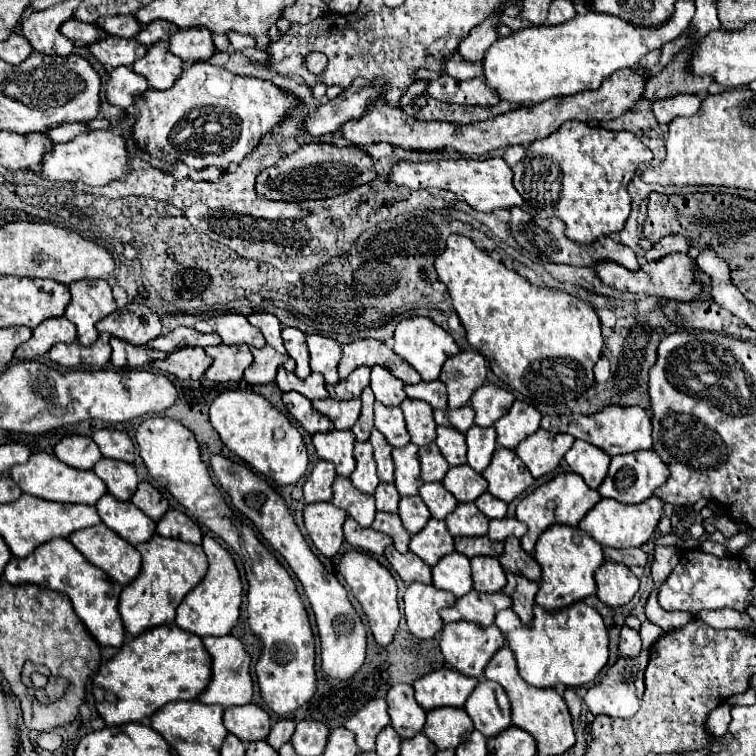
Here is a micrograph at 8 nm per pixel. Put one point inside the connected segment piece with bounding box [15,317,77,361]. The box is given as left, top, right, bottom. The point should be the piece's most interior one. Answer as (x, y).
(52, 331)

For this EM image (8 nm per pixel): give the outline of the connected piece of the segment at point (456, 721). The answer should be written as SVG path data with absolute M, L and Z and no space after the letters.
M437 707L427 711L423 733L437 745L437 749L455 749L473 731L473 721L465 709Z

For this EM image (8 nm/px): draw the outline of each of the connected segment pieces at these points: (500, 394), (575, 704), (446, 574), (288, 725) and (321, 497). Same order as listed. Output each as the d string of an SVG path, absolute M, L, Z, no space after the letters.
M489 383L483 385L471 397L471 407L475 409L475 423L479 427L491 427L497 419L501 419L509 411L513 401L515 397L511 391Z
M567 689L563 699L565 699L565 703L567 703L567 707L569 707L571 715L573 715L573 721L579 721L579 717L581 717L581 699L575 695L573 689Z
M453 551L445 555L433 567L433 585L443 591L451 591L455 597L463 597L471 591L471 567L463 553Z
M279 719L273 727L271 727L271 733L267 737L267 743L273 747L273 749L279 749L283 743L287 743L295 733L295 721L293 719Z
M319 461L311 475L307 477L303 485L305 503L317 503L317 501L331 501L331 485L335 479L335 465L329 461Z

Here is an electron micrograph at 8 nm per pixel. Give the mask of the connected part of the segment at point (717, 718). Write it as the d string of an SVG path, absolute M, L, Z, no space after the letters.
M721 703L713 713L709 713L709 721L707 727L715 737L723 737L727 727L731 721L731 705L729 703Z

